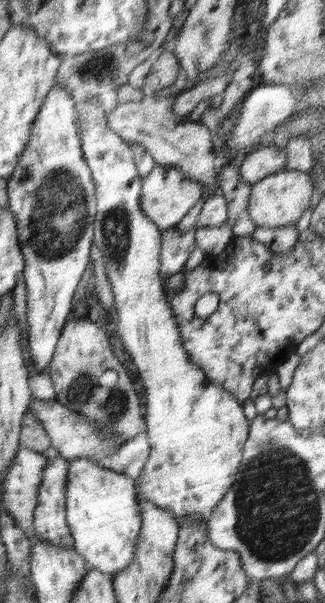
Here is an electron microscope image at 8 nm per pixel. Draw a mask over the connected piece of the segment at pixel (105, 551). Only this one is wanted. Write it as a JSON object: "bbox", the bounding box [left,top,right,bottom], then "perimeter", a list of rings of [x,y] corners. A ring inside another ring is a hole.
{"bbox":[65,457,142,578],"perimeter":[[[76,457],[69,464],[65,507],[74,547],[90,567],[110,573],[114,578],[132,563],[142,525],[135,479],[98,465],[93,457]]]}

